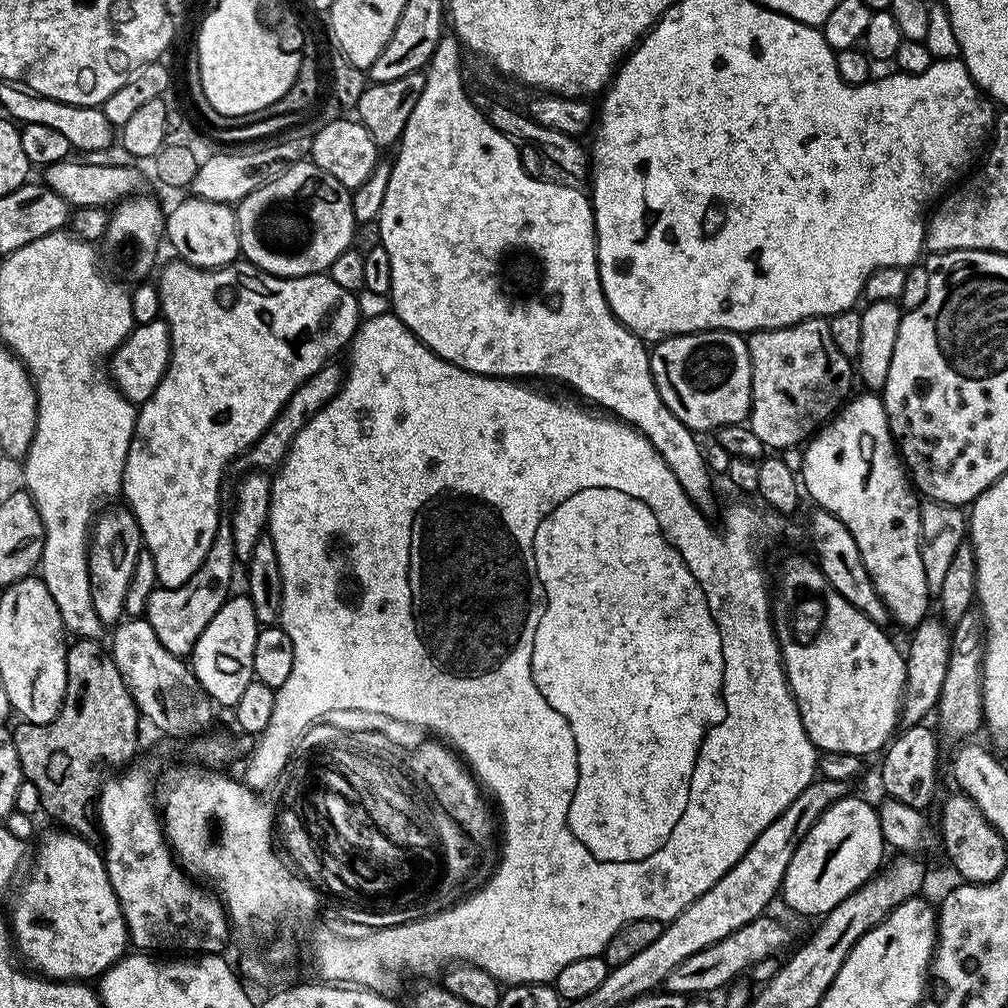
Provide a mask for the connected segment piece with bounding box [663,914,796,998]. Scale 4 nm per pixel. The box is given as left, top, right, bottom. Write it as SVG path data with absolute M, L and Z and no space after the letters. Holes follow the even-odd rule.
M763 914L753 921L735 930L732 934L727 934L713 945L706 946L704 950L698 950L697 953L690 955L684 961L679 962L669 971L669 976L665 978L663 987L670 992L677 992L679 996L685 998L695 997L697 994L712 994L727 989L740 976L747 973L756 963L763 959L779 957L779 952L783 948L791 949L793 947L792 939L796 932L788 924L783 924L780 920L775 920L770 914ZM696 992L696 993L695 993Z

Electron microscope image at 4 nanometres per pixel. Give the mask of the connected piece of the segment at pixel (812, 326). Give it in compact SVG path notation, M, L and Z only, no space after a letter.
M817 318L814 320L803 320L797 324L791 324L785 328L763 328L761 332L753 332L747 337L748 353L750 354L750 366L752 367L752 408L748 411L746 424L752 428L754 434L764 443L765 449L783 450L803 445L821 426L828 423L836 415L838 409L849 399L853 391L852 380L854 384L854 364L838 346L834 346L834 337L830 335L830 326L827 319Z

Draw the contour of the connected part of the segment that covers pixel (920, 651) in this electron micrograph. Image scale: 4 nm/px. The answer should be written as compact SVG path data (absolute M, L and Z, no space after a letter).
M925 618L918 627L911 629L906 647L906 682L904 683L904 699L900 702L900 724L904 728L912 728L922 724L935 713L940 703L942 682L946 682L946 670L952 653L952 634L949 625L943 619Z

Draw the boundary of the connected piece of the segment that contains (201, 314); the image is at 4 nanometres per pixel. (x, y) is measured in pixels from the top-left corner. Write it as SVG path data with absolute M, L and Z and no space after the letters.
M238 258L233 264L227 264L221 268L196 268L185 260L173 259L173 264L168 264L160 272L158 289L160 294L160 311L162 319L168 323L170 338L172 339L172 357L168 363L166 374L162 382L158 382L158 390L150 394L145 404L139 405L136 414L136 435L130 442L130 450L124 467L124 483L122 485L122 496L126 501L126 507L132 511L134 518L140 527L143 547L154 558L154 570L156 571L156 582L161 588L177 588L185 584L189 578L196 573L198 566L206 558L210 546L216 537L218 526L222 522L220 516L220 483L224 480L224 467L235 458L239 452L247 450L251 444L256 444L260 439L265 439L268 428L274 422L274 418L286 406L290 394L314 374L314 370L321 368L323 364L329 363L332 356L339 348L347 349L352 342L352 336L362 319L360 304L353 293L342 290L338 282L334 282L327 274L315 276L295 276L285 278L266 274L258 270L258 266L248 263L243 258Z

